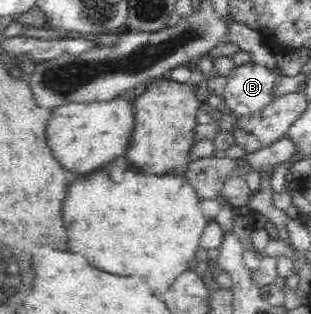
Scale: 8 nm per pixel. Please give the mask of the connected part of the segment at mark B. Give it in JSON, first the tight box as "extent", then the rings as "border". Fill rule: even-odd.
{"extent":[225,62,281,117],"border":[[[250,62],[236,67],[227,77],[225,97],[229,109],[240,117],[253,115],[269,106],[276,96],[273,88],[281,72]]]}

